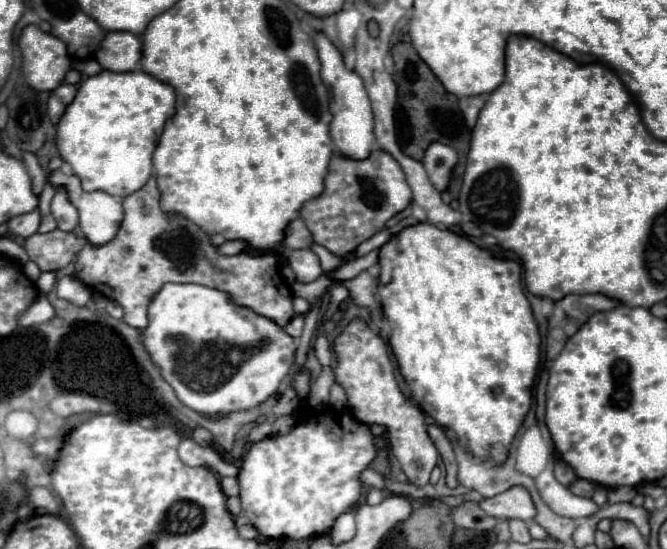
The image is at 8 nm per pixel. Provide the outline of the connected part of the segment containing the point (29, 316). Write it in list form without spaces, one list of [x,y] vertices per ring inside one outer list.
[[[41,295],[41,297],[37,297],[37,299],[31,303],[31,307],[29,307],[25,313],[17,315],[17,323],[19,323],[21,327],[31,327],[31,325],[49,321],[53,315],[55,315],[55,309],[53,309],[51,303],[47,301],[47,297]]]

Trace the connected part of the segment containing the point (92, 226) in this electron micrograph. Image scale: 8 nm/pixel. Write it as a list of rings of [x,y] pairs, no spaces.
[[[53,171],[51,181],[55,187],[63,185],[69,191],[69,199],[79,211],[79,227],[89,245],[103,247],[115,239],[123,221],[123,205],[119,197],[103,191],[87,193],[81,189],[75,175],[65,175],[61,171]]]

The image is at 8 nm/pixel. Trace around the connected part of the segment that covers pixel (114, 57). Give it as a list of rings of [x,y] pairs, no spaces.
[[[107,33],[97,61],[107,71],[135,71],[141,61],[141,39],[133,33]]]

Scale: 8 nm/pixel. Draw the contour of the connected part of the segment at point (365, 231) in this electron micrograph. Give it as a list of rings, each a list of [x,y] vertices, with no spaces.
[[[373,151],[365,161],[353,161],[335,155],[325,179],[325,191],[305,203],[301,217],[305,219],[315,243],[327,247],[335,255],[357,249],[365,239],[385,229],[387,221],[413,203],[413,193],[405,183],[405,173],[389,159],[385,151]]]

